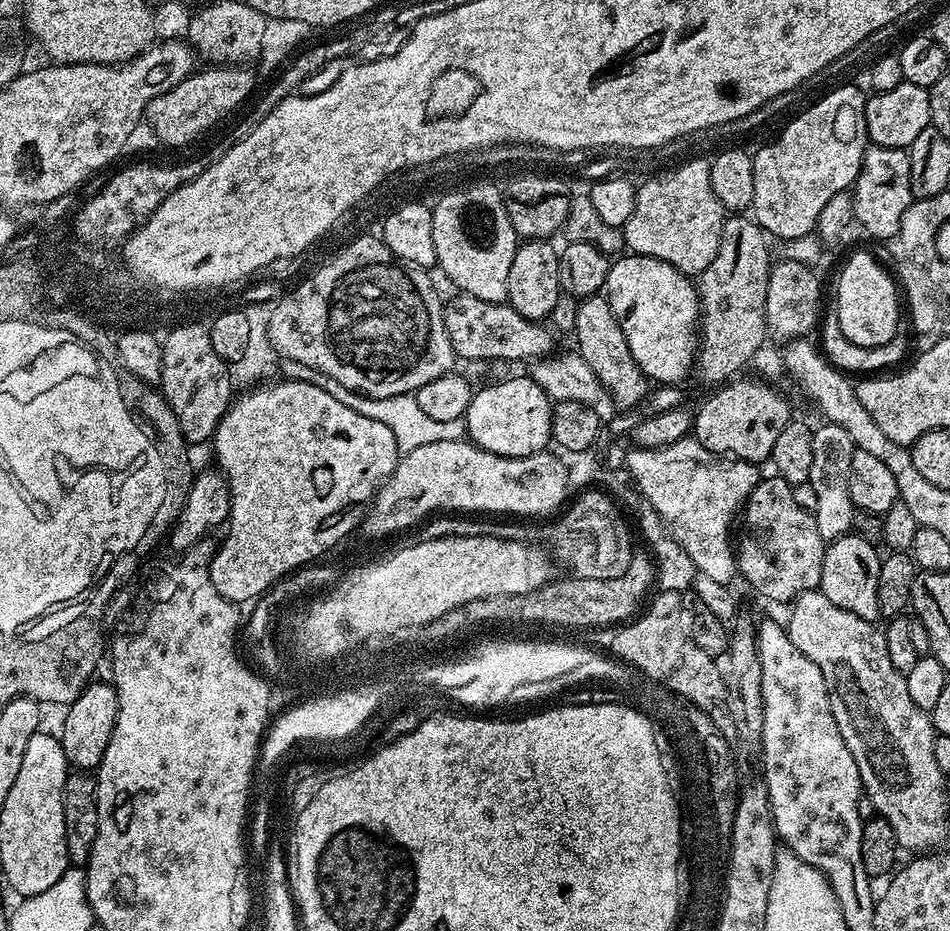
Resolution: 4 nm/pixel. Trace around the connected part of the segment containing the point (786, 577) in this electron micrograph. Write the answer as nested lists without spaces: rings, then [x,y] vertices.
[[[775,474],[761,479],[756,489],[748,496],[742,509],[742,523],[738,528],[738,555],[735,565],[741,577],[748,579],[748,584],[756,592],[761,592],[768,600],[795,601],[803,592],[819,589],[822,578],[822,562],[826,542],[818,532],[813,513],[798,506],[794,499],[792,485]]]

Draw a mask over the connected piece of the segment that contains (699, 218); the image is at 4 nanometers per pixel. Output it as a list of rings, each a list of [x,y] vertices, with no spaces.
[[[704,158],[689,160],[670,175],[637,187],[634,214],[623,227],[629,253],[658,258],[689,278],[699,277],[714,262],[726,213],[718,198],[714,198],[708,165]]]

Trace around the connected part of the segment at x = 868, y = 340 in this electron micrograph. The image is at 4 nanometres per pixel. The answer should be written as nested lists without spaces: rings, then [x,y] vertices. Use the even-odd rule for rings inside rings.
[[[864,252],[850,257],[840,272],[840,281],[836,284],[834,311],[842,326],[842,334],[846,334],[850,342],[867,348],[890,342],[890,338],[894,338],[901,327],[902,300],[900,296],[896,297],[896,288],[898,292],[898,284],[896,286],[880,269],[880,264],[874,257],[867,256]]]

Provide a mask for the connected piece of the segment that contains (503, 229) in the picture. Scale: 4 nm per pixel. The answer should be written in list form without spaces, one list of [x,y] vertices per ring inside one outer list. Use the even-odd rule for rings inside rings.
[[[480,182],[484,184],[472,184],[469,188],[457,187],[448,190],[437,204],[431,205],[432,229],[434,230],[434,250],[436,251],[436,264],[446,275],[452,279],[452,284],[465,296],[482,298],[482,302],[494,302],[502,304],[508,298],[508,279],[510,278],[510,262],[514,262],[514,254],[518,247],[518,237],[510,218],[506,214],[506,206],[503,203],[502,192],[495,188],[492,182]],[[470,202],[486,202],[486,206],[494,206],[498,212],[498,230],[496,230],[496,246],[490,250],[474,248],[466,240],[460,228],[460,208]]]

